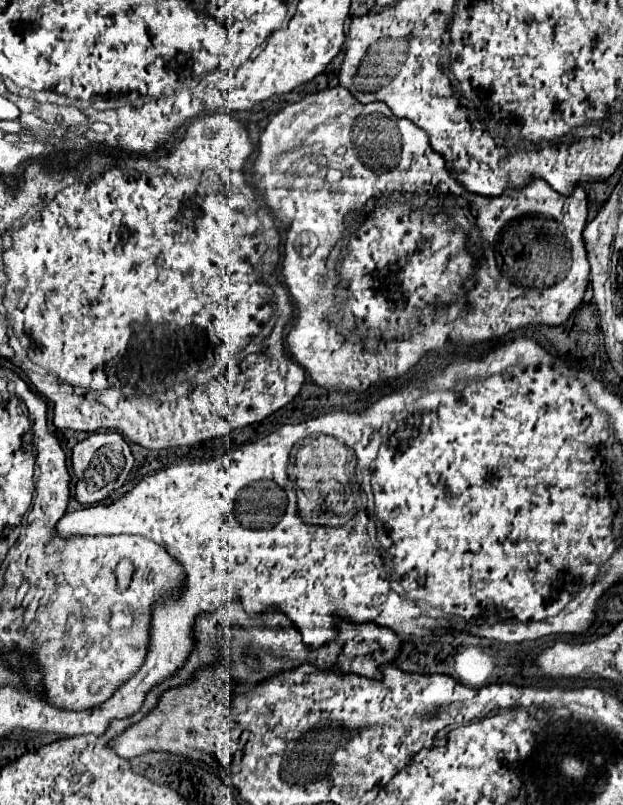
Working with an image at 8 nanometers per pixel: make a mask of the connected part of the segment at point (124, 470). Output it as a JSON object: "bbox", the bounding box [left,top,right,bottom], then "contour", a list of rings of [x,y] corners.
{"bbox":[71,431,133,505],"contour":[[[99,431],[99,433],[93,433],[87,439],[79,441],[73,447],[71,461],[73,461],[73,473],[77,477],[75,499],[81,505],[95,505],[95,503],[109,499],[109,495],[125,483],[125,479],[133,467],[131,449],[129,449],[127,441],[115,431]]]}

